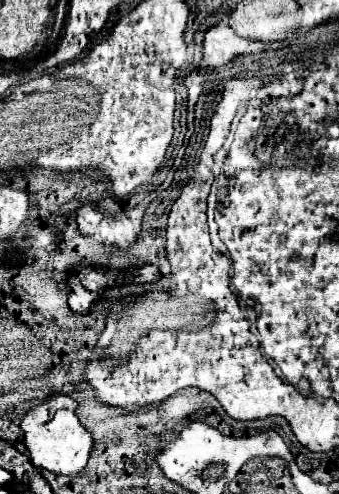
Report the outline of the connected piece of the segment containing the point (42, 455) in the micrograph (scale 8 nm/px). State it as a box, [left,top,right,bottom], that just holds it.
[21,394,95,474]

